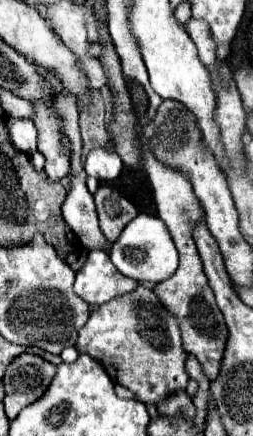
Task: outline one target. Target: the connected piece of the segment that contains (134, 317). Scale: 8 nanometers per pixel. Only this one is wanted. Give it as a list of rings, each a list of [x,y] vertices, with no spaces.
[[[139,283],[135,291],[91,309],[89,321],[81,327],[75,347],[79,353],[87,353],[99,361],[115,383],[127,387],[135,399],[145,405],[157,407],[171,395],[185,391],[189,381],[185,371],[187,353],[181,343],[177,319],[159,303],[153,289],[143,283]]]

